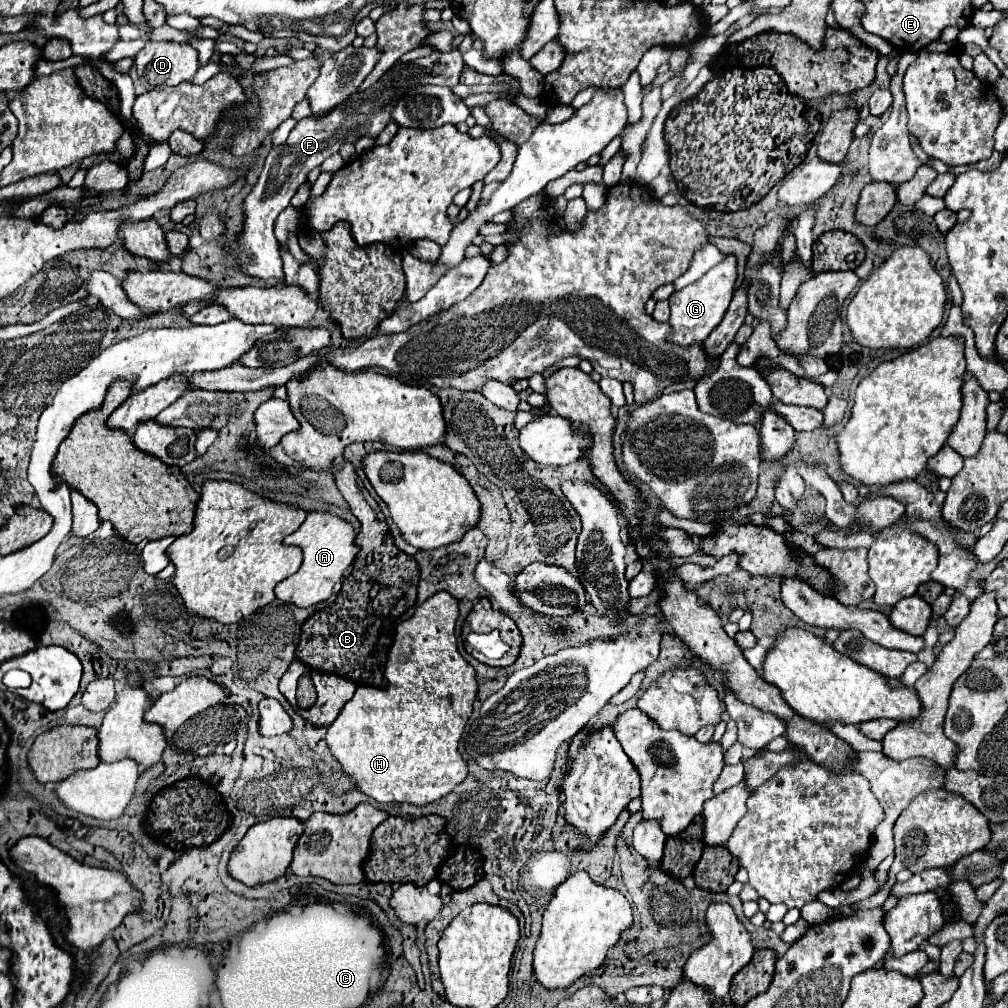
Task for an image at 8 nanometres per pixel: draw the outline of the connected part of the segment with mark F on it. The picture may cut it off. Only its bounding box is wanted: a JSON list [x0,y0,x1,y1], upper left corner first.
[233,50,465,282]

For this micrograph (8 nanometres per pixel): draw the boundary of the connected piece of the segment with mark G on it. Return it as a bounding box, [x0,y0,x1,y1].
[669,254,737,346]

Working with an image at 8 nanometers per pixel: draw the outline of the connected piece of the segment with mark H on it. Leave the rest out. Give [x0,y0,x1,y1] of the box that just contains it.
[325,592,477,806]

